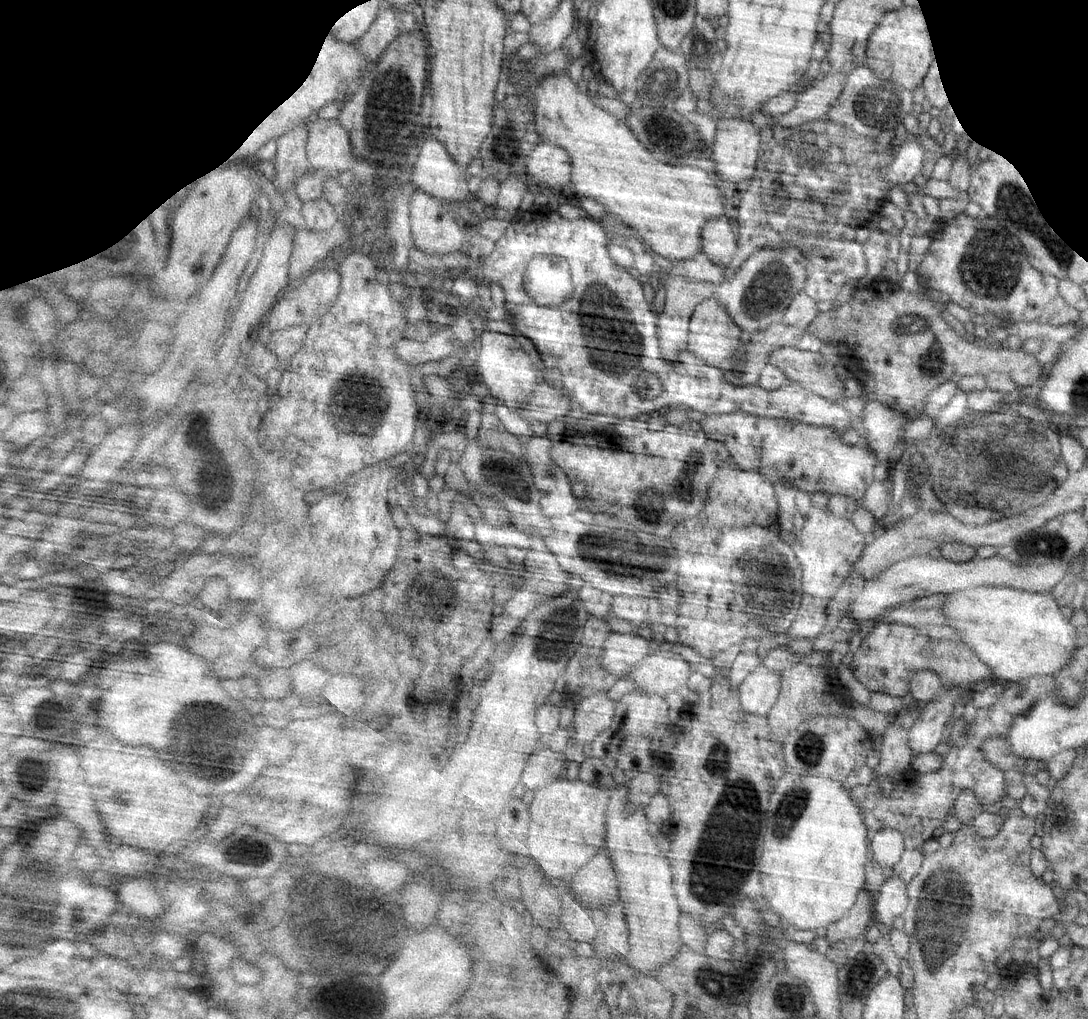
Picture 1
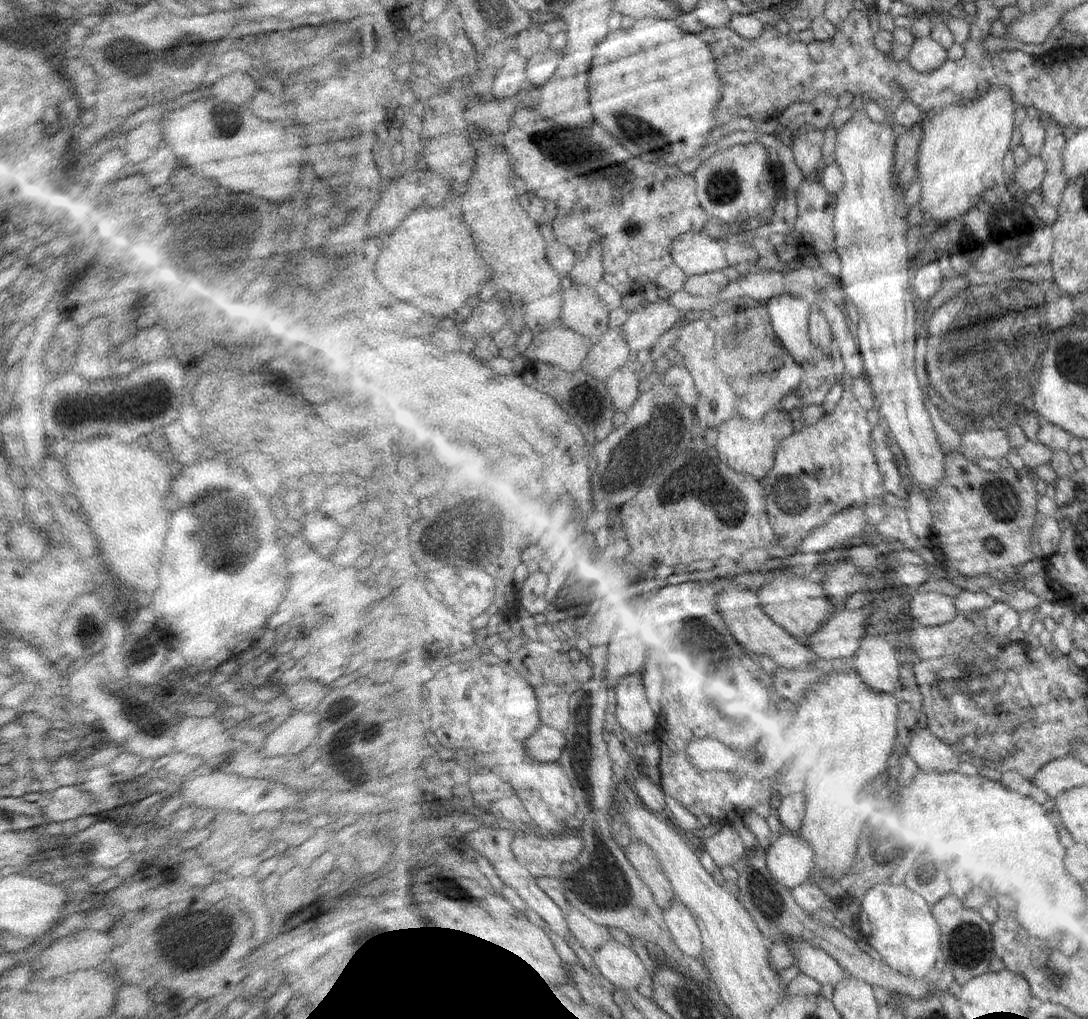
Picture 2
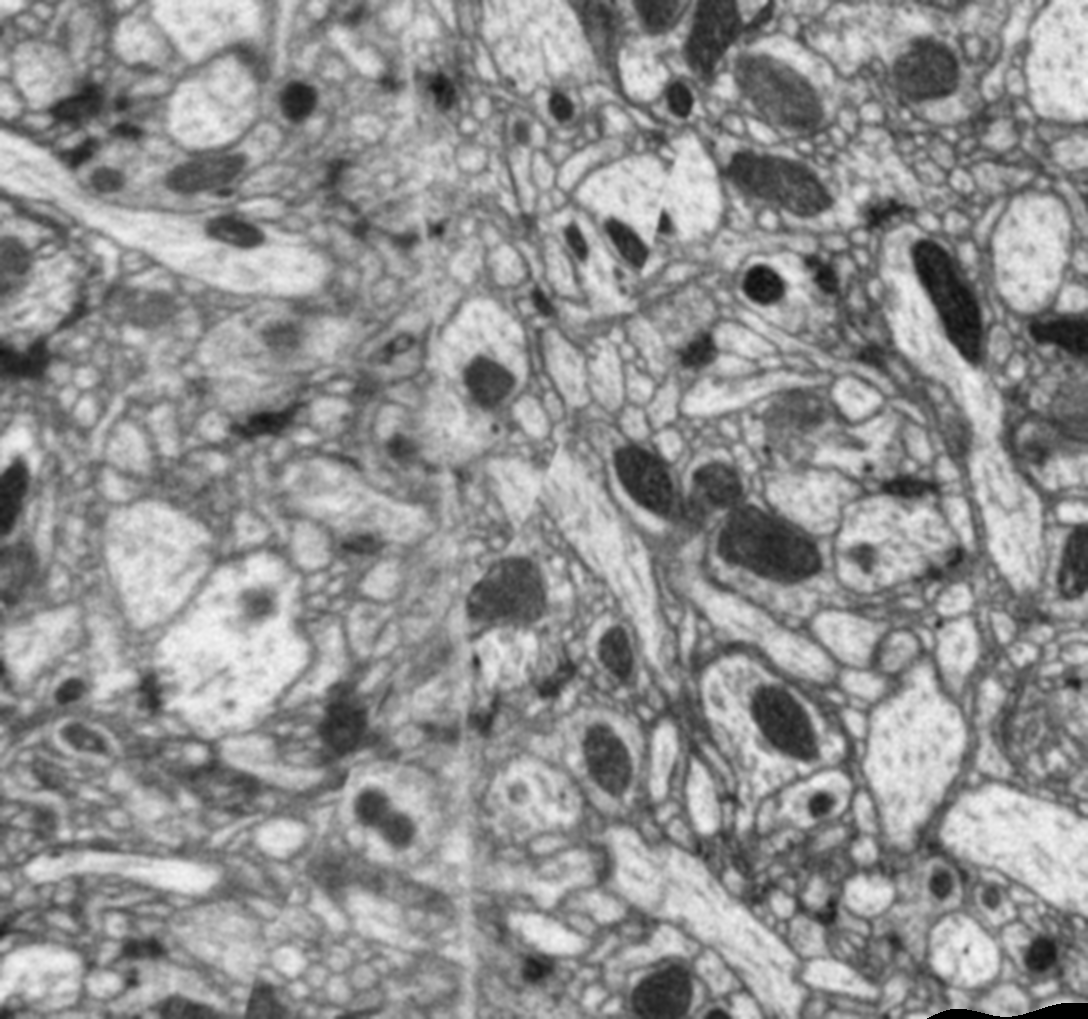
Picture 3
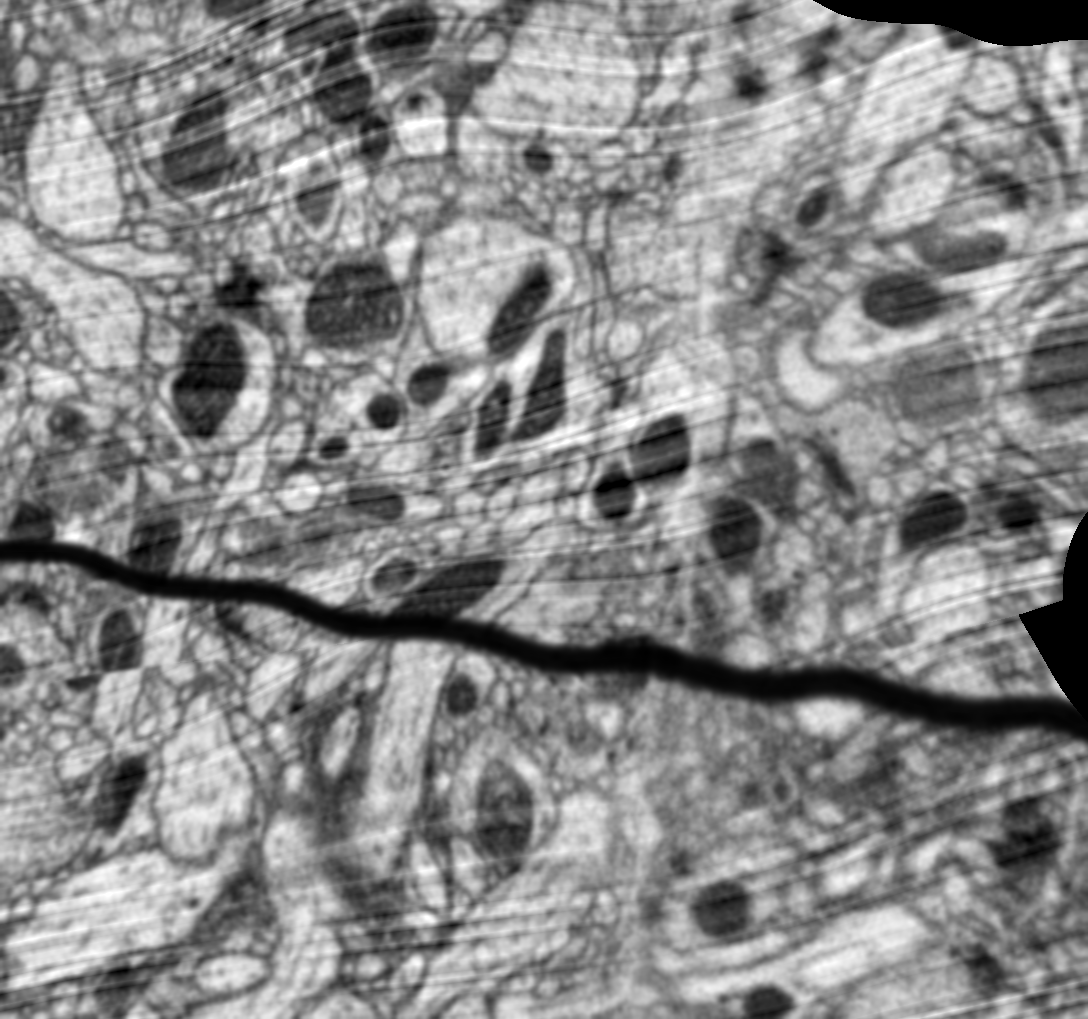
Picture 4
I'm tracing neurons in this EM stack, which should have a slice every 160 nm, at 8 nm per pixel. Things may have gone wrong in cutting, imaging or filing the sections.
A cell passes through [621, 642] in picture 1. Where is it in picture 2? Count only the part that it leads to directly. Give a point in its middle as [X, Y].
[609, 355]

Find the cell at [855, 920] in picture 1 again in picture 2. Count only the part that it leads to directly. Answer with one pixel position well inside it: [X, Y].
[637, 1]

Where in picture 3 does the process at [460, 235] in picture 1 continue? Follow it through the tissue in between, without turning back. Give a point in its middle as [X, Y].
[721, 982]

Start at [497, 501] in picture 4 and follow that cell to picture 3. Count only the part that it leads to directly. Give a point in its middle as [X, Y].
[641, 387]

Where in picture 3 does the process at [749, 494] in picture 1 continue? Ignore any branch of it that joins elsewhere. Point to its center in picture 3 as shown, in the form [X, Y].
[811, 499]

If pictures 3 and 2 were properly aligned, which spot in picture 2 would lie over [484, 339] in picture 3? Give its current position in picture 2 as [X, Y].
[413, 240]

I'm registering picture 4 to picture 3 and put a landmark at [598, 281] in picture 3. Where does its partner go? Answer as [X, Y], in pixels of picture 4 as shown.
[529, 376]

